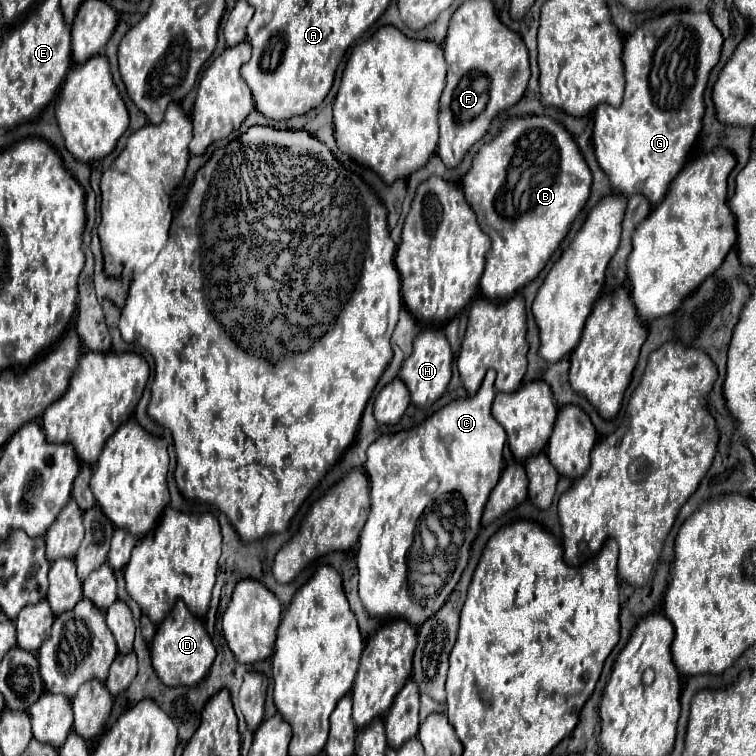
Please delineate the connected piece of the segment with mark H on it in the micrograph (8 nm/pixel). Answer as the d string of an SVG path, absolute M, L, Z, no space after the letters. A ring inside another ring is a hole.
M427 328L415 338L413 352L403 362L403 368L401 368L401 380L407 384L407 388L411 392L411 404L413 406L429 408L435 400L441 398L441 394L445 392L445 388L451 380L451 362L453 362L451 346L449 346L449 342L441 330Z

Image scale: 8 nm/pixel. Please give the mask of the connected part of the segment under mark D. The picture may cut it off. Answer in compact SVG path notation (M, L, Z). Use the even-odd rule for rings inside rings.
M181 600L167 614L167 618L159 624L153 644L151 644L151 660L153 660L153 668L159 680L165 686L195 686L207 676L215 660L215 646L203 622L197 616L193 616Z

